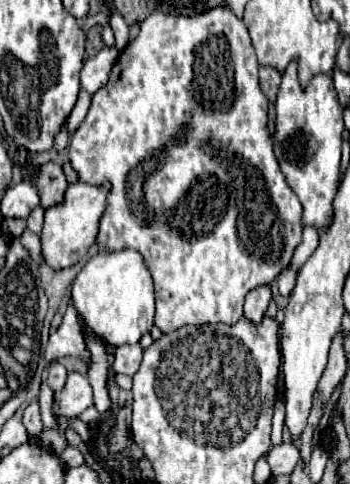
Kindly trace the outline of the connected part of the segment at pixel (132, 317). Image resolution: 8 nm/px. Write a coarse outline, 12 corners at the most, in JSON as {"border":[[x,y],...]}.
{"border":[[133,248],[95,254],[71,298],[109,346],[153,328],[155,286]]}

